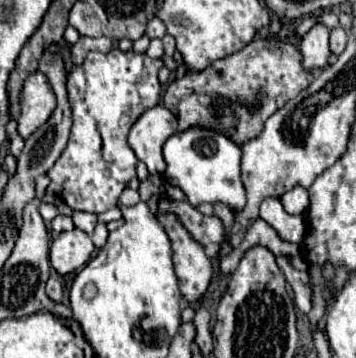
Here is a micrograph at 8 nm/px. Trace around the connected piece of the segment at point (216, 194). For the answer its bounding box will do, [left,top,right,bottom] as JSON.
[163,125,245,211]

